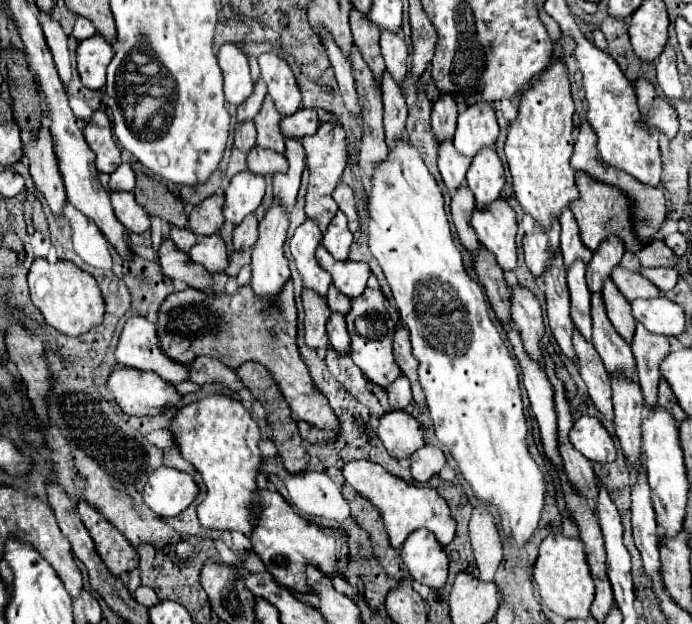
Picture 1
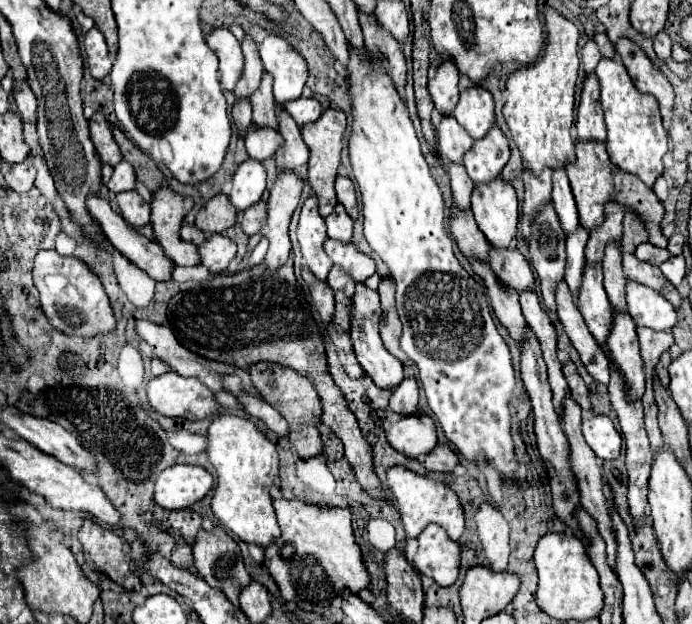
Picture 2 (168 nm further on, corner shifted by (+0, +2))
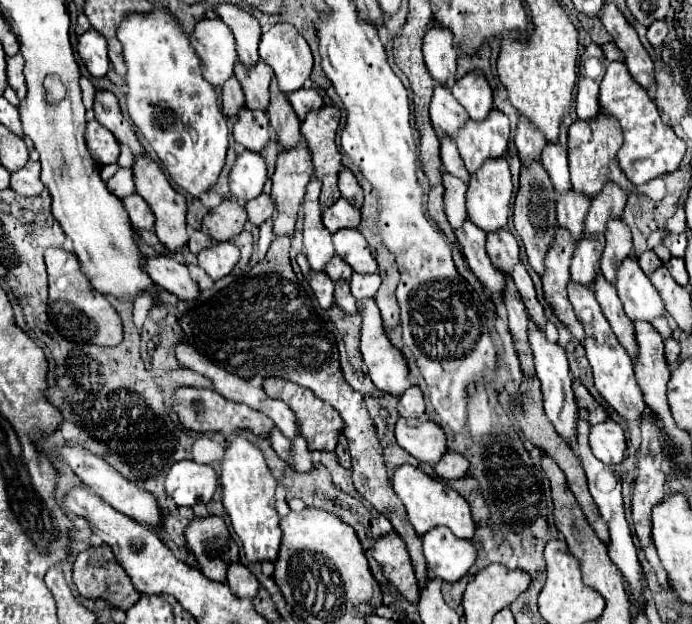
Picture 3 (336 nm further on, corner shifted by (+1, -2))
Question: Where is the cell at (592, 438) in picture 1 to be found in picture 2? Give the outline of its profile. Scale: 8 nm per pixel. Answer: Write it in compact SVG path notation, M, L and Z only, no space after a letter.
M588 415L582 421L582 435L598 459L616 459L622 449L622 437L606 415Z

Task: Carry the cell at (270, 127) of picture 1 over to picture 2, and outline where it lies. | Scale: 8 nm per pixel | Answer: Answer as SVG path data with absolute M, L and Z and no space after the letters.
M264 71L260 87L250 95L252 111L254 111L254 125L258 127L278 127L276 121L276 107L274 107L274 95L272 95L272 75Z

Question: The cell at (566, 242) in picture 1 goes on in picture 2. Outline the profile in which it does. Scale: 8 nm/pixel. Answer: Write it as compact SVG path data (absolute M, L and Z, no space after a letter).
M564 167L554 169L552 183L554 183L552 201L554 201L556 213L560 217L562 229L566 233L570 233L570 231L574 231L578 227L578 211L576 211L576 201L574 201L574 195L572 195L572 189L570 189L570 181L566 177L566 169Z

